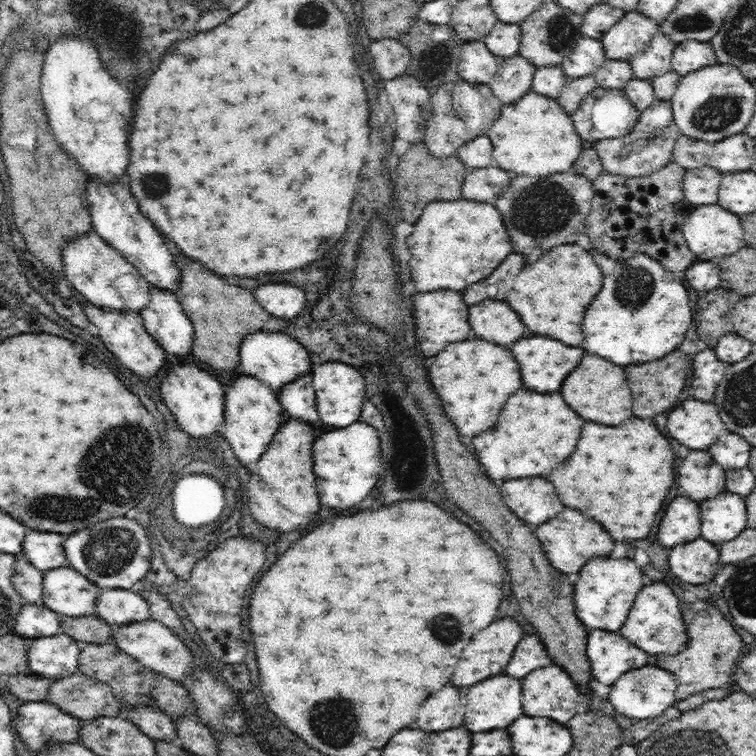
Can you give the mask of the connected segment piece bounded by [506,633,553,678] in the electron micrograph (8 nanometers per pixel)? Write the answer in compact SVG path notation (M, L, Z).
M538 634L523 635L510 664L506 666L506 674L522 678L536 668L544 668L552 664L552 659L548 656Z

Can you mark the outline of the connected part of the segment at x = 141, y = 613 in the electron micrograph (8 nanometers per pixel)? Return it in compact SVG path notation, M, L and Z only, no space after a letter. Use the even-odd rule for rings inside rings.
M101 589L96 598L96 615L110 624L126 625L149 619L149 606L131 589Z

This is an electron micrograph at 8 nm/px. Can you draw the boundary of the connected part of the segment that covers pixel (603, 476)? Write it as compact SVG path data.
M632 416L618 426L602 426L596 422L586 422L574 454L562 466L558 466L558 470L552 470L550 482L554 484L556 494L564 506L578 508L580 512L594 516L612 534L612 538L640 540L648 536L650 526L656 520L656 514L662 510L664 498L672 488L674 480L672 470L674 470L674 452L668 440L662 436L662 432L658 432L654 424Z

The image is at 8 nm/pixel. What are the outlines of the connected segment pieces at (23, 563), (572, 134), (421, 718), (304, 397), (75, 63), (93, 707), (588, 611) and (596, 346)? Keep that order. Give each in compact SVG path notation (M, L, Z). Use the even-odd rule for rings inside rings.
M23 555L16 556L12 585L25 604L42 604L43 571L30 564Z
M530 90L520 100L502 107L487 132L493 144L493 160L498 162L498 167L530 176L573 171L574 162L582 152L583 140L570 114L562 109L557 99Z
M448 684L440 692L432 694L418 714L418 726L426 732L442 732L464 724L464 700L460 700L458 690Z
M304 373L277 393L289 417L320 426L312 373Z
M68 33L52 42L41 69L41 95L58 144L78 161L87 177L110 184L125 178L130 154L128 132L134 118L133 92L110 76L92 41L78 35Z
M84 673L52 680L47 700L81 721L106 714L114 717L121 708L110 683L91 679Z
M604 555L604 558L591 558L578 572L574 586L576 614L584 623L586 630L602 629L616 632L626 622L627 614L632 608L636 594L642 584L642 570L628 558L616 559Z
M634 254L616 263L612 274L604 276L604 286L584 316L584 346L614 364L644 364L676 350L692 324L688 290L684 279L674 276L661 262L647 254Z

